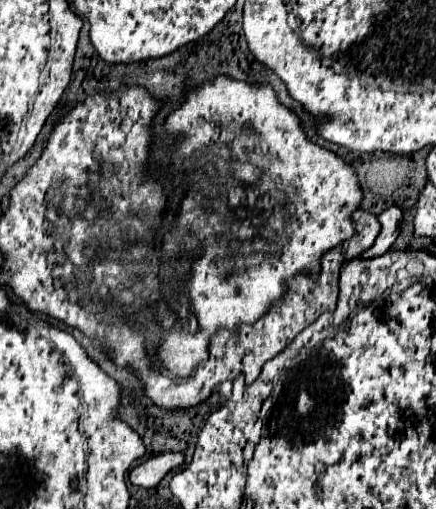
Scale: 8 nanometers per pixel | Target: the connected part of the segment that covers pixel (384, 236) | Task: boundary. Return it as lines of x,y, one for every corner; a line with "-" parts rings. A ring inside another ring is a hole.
392,205
388,207
386,211
382,211
378,215
380,219
380,225
382,225
382,231
378,235
378,239
374,241
374,245
362,255
362,257
378,257
378,255
384,255
392,243
396,241
396,237
400,235
400,225
402,225
402,209
398,205

